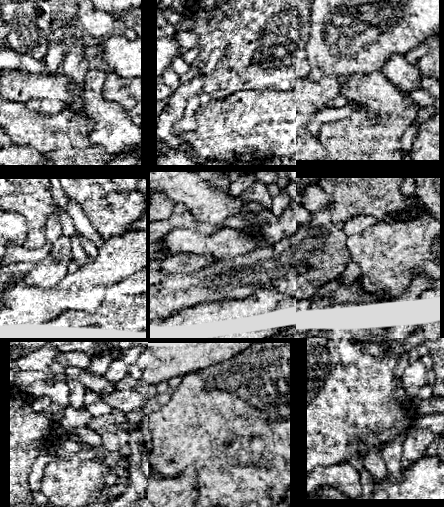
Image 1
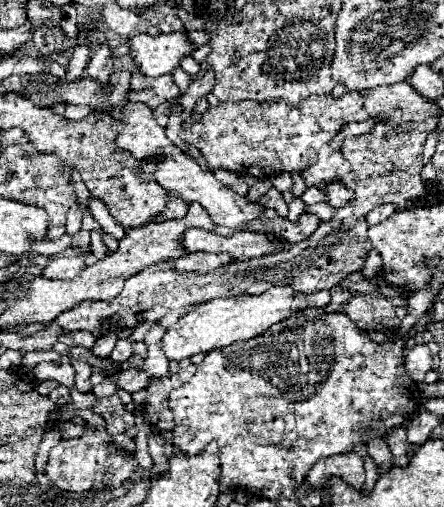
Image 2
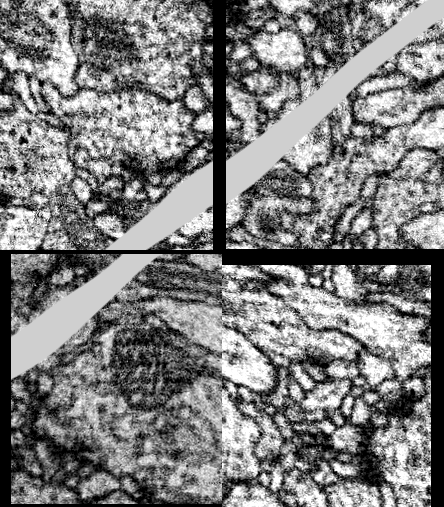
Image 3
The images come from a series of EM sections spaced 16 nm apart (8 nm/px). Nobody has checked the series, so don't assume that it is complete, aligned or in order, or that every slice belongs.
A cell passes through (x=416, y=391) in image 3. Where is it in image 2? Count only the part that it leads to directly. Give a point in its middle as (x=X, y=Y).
(x=9, y=359)

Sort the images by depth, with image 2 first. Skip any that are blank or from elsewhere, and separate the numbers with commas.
2, 1, 3

